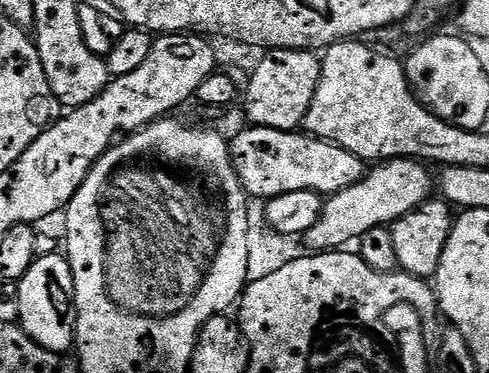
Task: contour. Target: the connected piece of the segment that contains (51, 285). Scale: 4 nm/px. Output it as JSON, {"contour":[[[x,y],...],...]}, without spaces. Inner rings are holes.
{"contour":[[[59,252],[45,257],[37,256],[26,275],[18,283],[20,287],[19,326],[42,347],[55,353],[67,354],[76,340],[76,292],[74,275],[67,256]]]}

